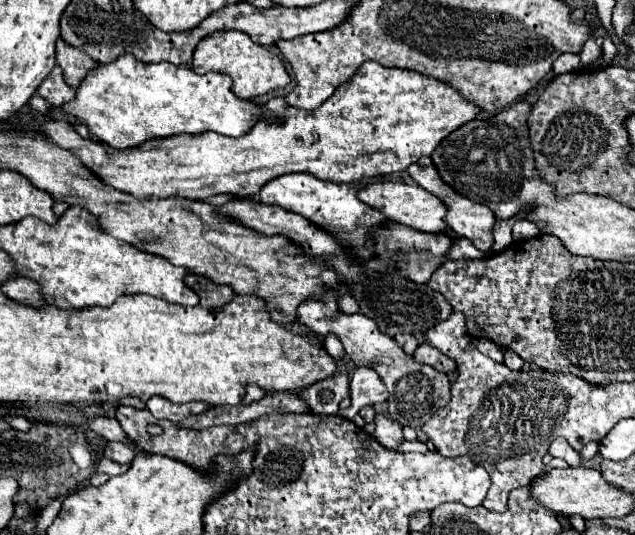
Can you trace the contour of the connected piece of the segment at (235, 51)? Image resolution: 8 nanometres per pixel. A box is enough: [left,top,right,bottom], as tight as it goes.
[192,30,290,100]

